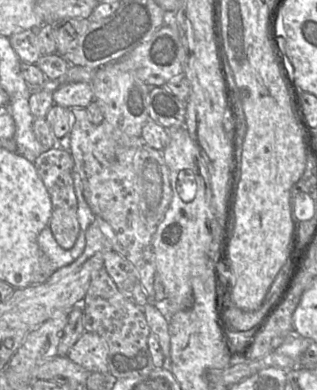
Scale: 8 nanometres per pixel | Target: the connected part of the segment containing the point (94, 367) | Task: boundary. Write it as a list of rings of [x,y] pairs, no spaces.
[[[85,331],[67,357],[88,372],[108,374],[108,346],[100,335]]]

